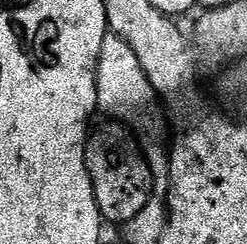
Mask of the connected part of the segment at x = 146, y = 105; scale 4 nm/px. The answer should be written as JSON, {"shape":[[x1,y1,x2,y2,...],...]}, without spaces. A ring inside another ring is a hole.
{"shape":[[106,33,103,40,103,48,99,52,99,64,97,65,97,110,100,113,110,114,110,119,120,120,122,123,134,122,141,130,153,130,157,126,157,110,159,111,159,99,153,90,151,80,147,80,147,72,143,72,143,64,139,62,139,56,131,52,131,44,123,40,118,34]]}

